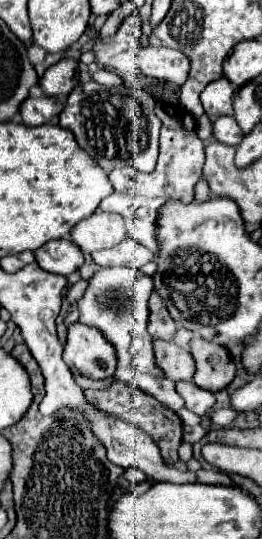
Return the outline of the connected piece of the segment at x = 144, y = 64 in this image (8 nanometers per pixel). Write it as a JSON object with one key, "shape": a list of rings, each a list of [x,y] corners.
{"shape":[[[145,46],[137,54],[137,64],[143,76],[151,76],[175,86],[181,86],[189,74],[189,60],[179,50]]]}

